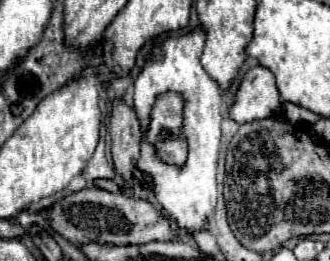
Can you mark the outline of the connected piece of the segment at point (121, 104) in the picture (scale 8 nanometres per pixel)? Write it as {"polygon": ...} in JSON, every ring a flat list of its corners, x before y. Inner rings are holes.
{"polygon":[[122,98,112,102,110,136,112,136,114,166,124,178,124,190,130,190,132,168,134,168,134,162,140,158,142,130,140,130,140,122,134,106]]}

